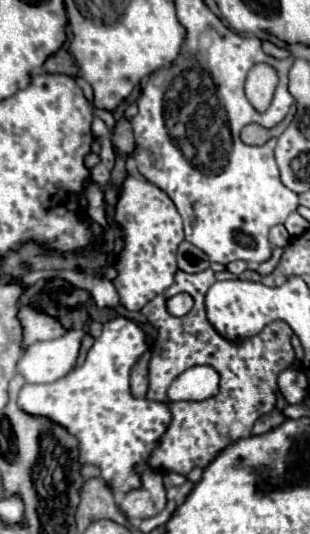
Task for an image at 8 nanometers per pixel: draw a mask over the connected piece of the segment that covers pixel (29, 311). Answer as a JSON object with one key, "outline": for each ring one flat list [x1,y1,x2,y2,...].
{"outline":[[22,307,20,309,20,321,24,327,24,343,22,347,28,347,36,341,46,341,46,339,56,339,62,337,66,331,64,327,58,323,58,319,40,313,32,307]]}

